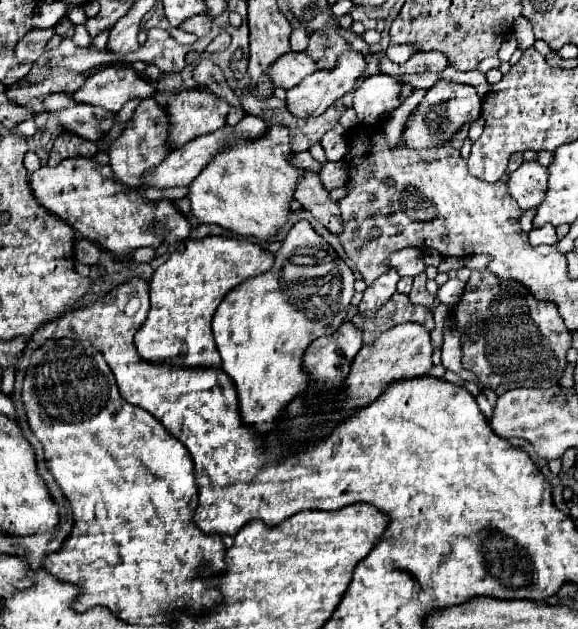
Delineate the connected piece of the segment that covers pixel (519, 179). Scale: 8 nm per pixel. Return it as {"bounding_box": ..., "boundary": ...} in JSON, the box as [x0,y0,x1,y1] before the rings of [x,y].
{"bounding_box":[508,161,548,211],"boundary":[[[524,161],[514,173],[510,173],[508,189],[524,211],[536,209],[548,191],[548,169],[536,161]]]}

